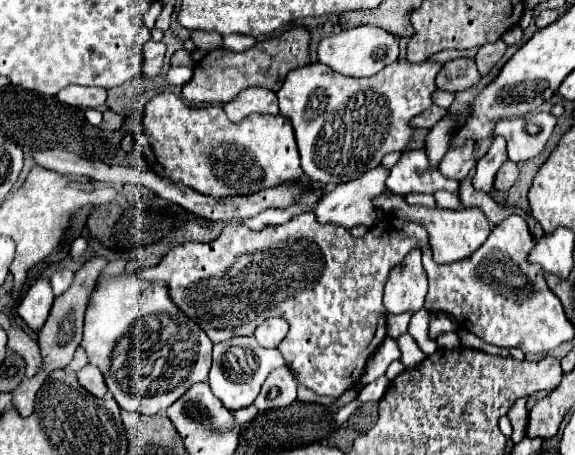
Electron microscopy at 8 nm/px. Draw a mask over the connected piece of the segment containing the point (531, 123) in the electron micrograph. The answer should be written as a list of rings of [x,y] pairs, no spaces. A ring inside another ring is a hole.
[[[527,113],[523,117],[517,117],[513,121],[499,121],[495,125],[493,137],[478,141],[474,147],[474,155],[479,160],[488,151],[492,140],[497,135],[503,135],[507,139],[507,151],[509,159],[513,163],[533,159],[541,153],[547,139],[553,133],[555,117],[551,113]]]

